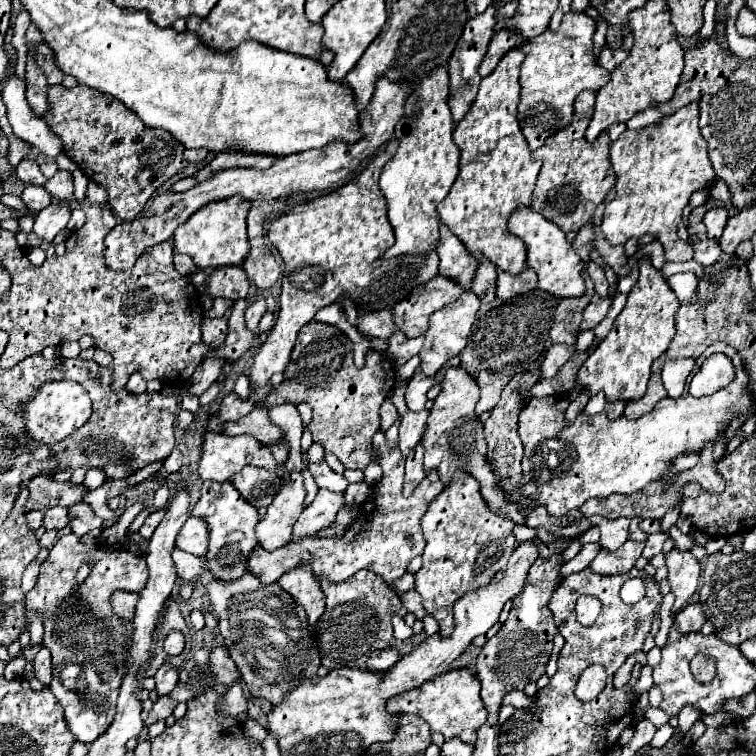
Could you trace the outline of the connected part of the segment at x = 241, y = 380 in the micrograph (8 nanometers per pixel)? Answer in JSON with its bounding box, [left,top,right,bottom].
[235,374,251,400]

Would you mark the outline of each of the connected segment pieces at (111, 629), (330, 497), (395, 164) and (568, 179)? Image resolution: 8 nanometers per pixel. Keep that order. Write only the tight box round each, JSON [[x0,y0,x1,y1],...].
[[27,532,147,744],[291,490,343,542],[375,66,459,266],[531,90,615,232]]

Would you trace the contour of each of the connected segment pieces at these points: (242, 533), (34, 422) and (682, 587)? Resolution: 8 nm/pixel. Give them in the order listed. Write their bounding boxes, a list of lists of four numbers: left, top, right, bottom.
[[191,482,259,580],[25,380,91,442],[665,548,701,616]]

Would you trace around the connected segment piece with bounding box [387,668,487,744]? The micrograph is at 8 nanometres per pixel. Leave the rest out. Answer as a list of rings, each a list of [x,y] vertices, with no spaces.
[[[461,668],[461,670],[447,672],[443,676],[437,676],[415,690],[389,698],[387,712],[389,714],[397,714],[397,712],[417,714],[431,726],[433,732],[441,732],[445,736],[445,740],[461,738],[467,744],[475,744],[479,726],[483,726],[487,722],[487,710],[483,706],[479,690],[481,690],[479,680],[467,668]]]

